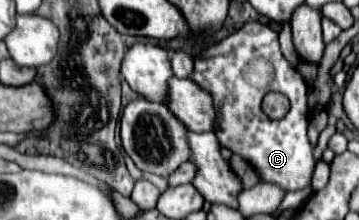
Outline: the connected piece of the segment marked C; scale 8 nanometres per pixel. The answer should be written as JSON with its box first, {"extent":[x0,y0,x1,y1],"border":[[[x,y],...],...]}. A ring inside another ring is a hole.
{"extent":[192,22,316,192],"border":[[[246,22],[240,30],[212,46],[212,56],[196,56],[192,80],[204,90],[208,90],[214,98],[214,108],[218,116],[216,136],[220,144],[230,148],[234,154],[244,156],[260,172],[262,182],[280,184],[286,192],[310,186],[316,162],[306,136],[308,86],[304,78],[298,74],[298,70],[294,70],[282,56],[278,46],[278,34],[272,28],[268,28],[262,22]],[[252,58],[266,58],[276,68],[276,78],[266,90],[256,90],[242,76],[242,68]],[[270,90],[280,92],[290,100],[290,110],[286,118],[272,120],[262,112],[262,98]]]}

